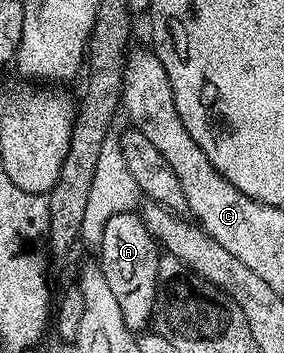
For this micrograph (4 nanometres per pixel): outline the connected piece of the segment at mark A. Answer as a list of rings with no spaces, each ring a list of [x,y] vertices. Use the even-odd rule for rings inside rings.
[[[131,211],[112,215],[112,219],[104,223],[101,253],[102,274],[104,279],[108,279],[108,288],[116,295],[116,303],[120,303],[124,323],[135,331],[145,330],[151,324],[154,315],[154,300],[158,294],[158,259],[160,256],[158,242],[144,227],[141,216]]]

